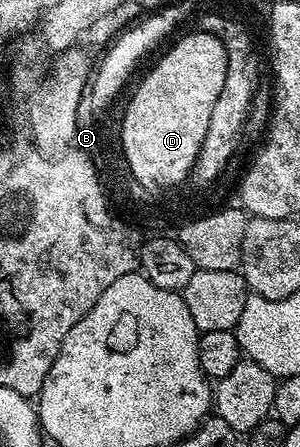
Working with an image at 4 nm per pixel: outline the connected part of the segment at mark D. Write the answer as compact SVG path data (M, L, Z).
M194 36L167 56L157 72L142 85L142 91L138 92L137 100L134 100L126 120L126 149L134 172L146 181L146 184L170 184L171 181L181 180L183 173L190 167L194 149L198 147L198 141L202 139L202 132L206 129L211 104L214 103L214 97L218 95L222 85L225 56L219 44L209 36Z

